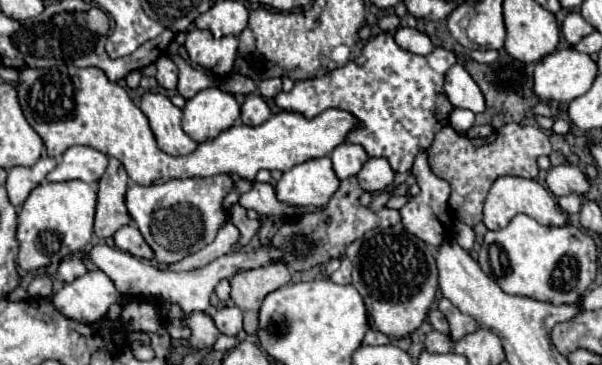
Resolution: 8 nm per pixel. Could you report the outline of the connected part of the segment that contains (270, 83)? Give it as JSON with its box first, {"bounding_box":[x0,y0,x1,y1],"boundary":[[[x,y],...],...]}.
{"bounding_box":[258,77,282,99],"boundary":[[[278,77],[264,79],[264,81],[260,81],[260,85],[258,85],[258,91],[260,91],[260,95],[262,95],[262,97],[266,97],[266,99],[272,99],[274,95],[278,95],[278,93],[282,91],[282,81],[280,81]]]}

